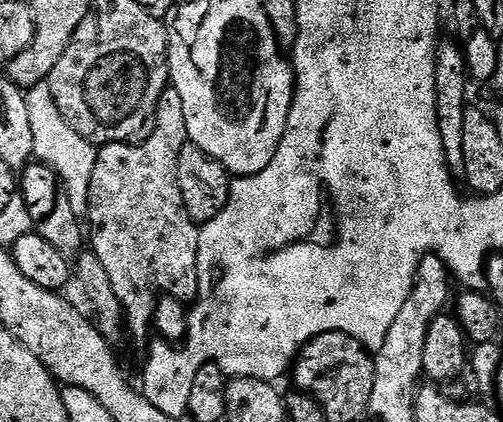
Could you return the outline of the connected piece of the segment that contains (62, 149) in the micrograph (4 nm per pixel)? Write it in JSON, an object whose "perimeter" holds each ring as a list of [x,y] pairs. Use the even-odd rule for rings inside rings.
{"perimeter":[[[46,82],[27,89],[26,95],[30,110],[30,131],[34,134],[35,159],[39,163],[47,164],[60,177],[66,198],[70,198],[70,210],[74,210],[74,214],[78,217],[87,217],[90,178],[94,174],[97,145],[82,138],[82,134],[75,132],[66,122],[66,118],[62,118]]]}

